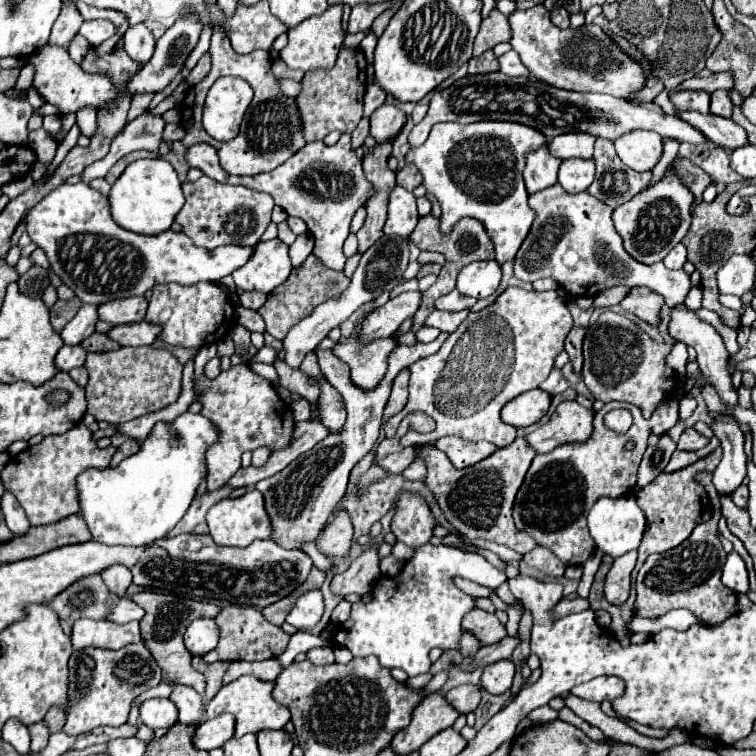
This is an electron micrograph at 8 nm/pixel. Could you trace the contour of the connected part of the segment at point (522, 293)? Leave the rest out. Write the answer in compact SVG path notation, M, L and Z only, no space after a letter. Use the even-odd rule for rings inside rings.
M506 288L492 306L470 312L436 354L410 366L408 404L384 426L386 438L396 434L398 424L406 414L420 410L434 418L436 430L427 434L412 431L412 434L404 435L400 439L403 447L421 446L442 436L458 436L466 442L486 440L498 448L512 444L516 428L506 426L500 420L500 408L546 380L570 330L572 316L554 290L528 292L522 288Z

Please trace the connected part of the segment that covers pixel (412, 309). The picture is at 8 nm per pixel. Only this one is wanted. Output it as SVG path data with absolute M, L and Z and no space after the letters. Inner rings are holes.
M402 292L396 298L390 298L384 306L376 308L362 324L364 338L390 338L398 326L416 314L422 302L422 292Z

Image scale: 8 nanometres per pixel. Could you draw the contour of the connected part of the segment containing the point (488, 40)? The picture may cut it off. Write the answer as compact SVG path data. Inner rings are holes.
M492 10L488 18L482 20L480 32L474 40L474 56L480 56L484 50L494 48L500 42L508 42L510 40L510 24L508 18L504 14L500 14L498 10Z

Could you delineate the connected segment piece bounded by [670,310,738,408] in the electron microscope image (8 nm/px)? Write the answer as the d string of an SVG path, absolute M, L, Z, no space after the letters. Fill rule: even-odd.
M674 310L672 312L672 320L670 320L670 334L684 342L686 346L692 346L698 354L698 366L702 376L716 388L716 392L720 394L720 400L726 408L734 408L738 404L738 392L732 386L732 374L728 370L728 352L724 348L722 336L716 332L714 326L710 326L708 322L702 322L700 318L696 318L690 310Z

